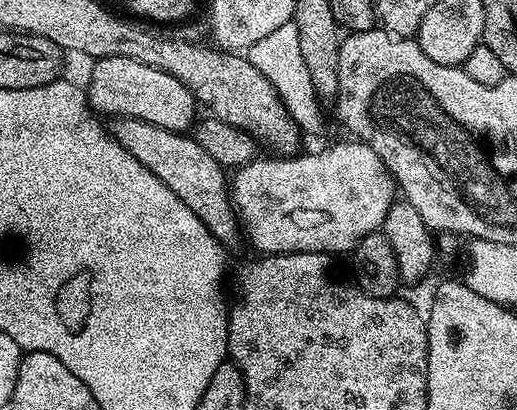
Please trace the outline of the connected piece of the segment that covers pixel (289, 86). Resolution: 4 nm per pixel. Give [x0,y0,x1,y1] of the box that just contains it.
[250,20,324,133]

